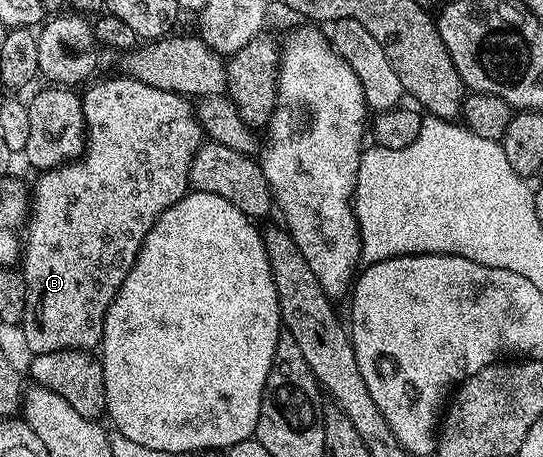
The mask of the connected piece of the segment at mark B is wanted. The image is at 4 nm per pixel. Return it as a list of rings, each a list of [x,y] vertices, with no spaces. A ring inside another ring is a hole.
[[[116,77],[109,78],[106,82],[94,81],[88,87],[90,90],[81,98],[87,135],[85,153],[66,165],[56,166],[53,170],[38,173],[36,175],[37,183],[31,186],[31,205],[23,227],[23,257],[19,262],[19,269],[24,274],[27,284],[27,308],[25,309],[25,318],[19,324],[19,331],[21,330],[22,336],[25,337],[25,346],[29,349],[30,355],[59,352],[60,350],[92,351],[94,348],[100,347],[107,308],[115,300],[123,280],[127,280],[127,272],[131,272],[147,232],[151,232],[155,220],[159,220],[161,213],[171,204],[179,201],[190,189],[191,160],[196,156],[197,149],[203,145],[203,131],[200,122],[197,121],[194,103],[188,97],[175,92],[163,92],[163,88],[151,88],[151,84],[143,84],[134,78]]]

